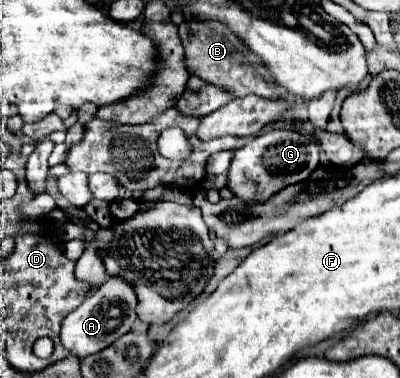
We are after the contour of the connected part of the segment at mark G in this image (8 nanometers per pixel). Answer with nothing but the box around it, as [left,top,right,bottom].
[227,131,319,203]

